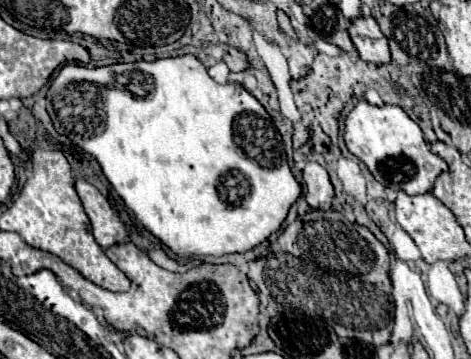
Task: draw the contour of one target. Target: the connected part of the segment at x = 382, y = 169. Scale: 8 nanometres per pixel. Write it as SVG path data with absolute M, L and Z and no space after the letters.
M360 100L346 118L344 140L348 150L368 166L372 176L382 186L396 192L432 192L436 178L448 170L448 164L430 152L430 144L424 140L422 128L400 106L372 106L366 100Z

